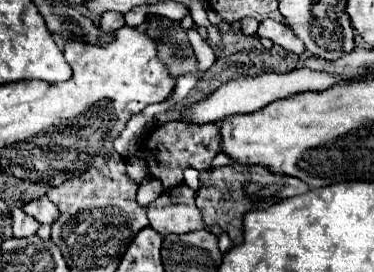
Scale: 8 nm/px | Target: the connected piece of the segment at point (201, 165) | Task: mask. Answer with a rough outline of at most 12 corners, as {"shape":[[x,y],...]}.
{"shape":[[169,121],[145,141],[149,171],[163,187],[183,169],[209,171],[219,153],[215,123]]}

